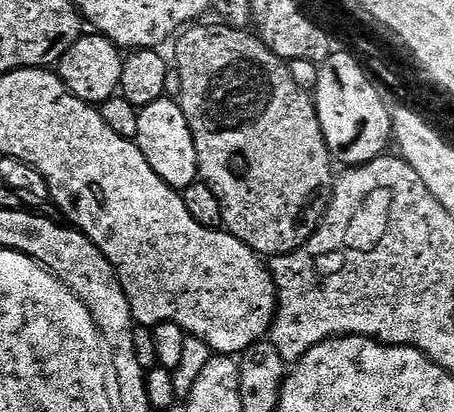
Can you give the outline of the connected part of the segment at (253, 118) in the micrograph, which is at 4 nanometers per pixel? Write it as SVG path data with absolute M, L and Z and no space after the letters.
M193 24L188 27L176 39L177 42L177 74L181 77L181 95L179 101L181 110L187 116L187 124L193 133L195 148L197 149L197 168L200 177L215 192L215 196L221 202L221 216L223 226L228 233L233 234L243 244L247 244L258 256L276 256L278 254L294 254L297 249L312 237L314 227L309 226L305 219L305 213L309 205L314 202L320 208L328 207L331 191L335 185L335 159L329 153L329 145L323 136L321 121L317 115L316 101L293 79L293 74L288 70L286 59L279 57L275 52L266 48L264 42L256 33L248 29L238 29L228 24L219 26L201 26L205 24Z

